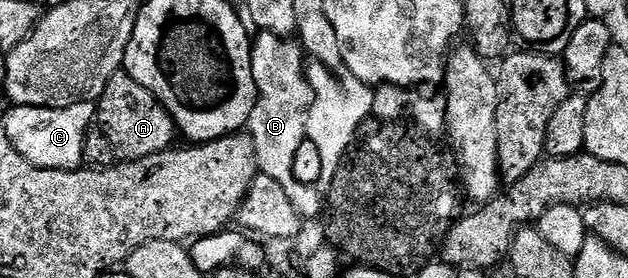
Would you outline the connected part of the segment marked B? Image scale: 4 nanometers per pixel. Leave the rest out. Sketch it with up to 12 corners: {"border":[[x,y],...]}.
{"border":[[253,39],[258,102],[248,133],[259,173],[304,220],[324,210],[299,181],[313,97],[301,45]]}

